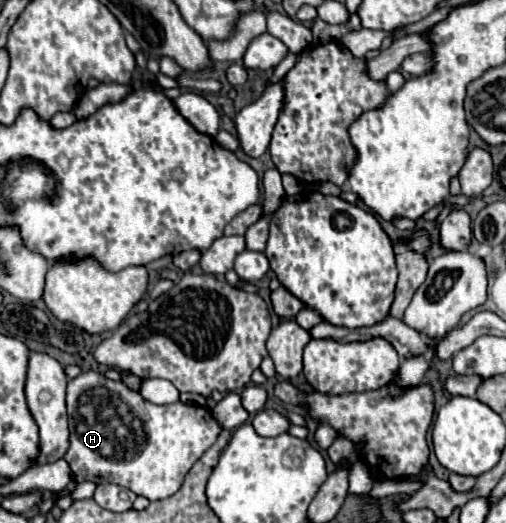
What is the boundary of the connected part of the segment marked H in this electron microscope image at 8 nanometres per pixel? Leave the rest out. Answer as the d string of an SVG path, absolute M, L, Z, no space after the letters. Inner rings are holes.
M84 372L68 382L66 394L68 406L68 426L70 426L70 448L64 460L70 464L74 480L90 480L94 484L114 482L118 486L130 488L148 500L162 500L180 490L186 474L194 462L216 442L220 434L220 424L214 420L208 408L176 404L152 404L144 400L138 392L126 388L122 382L108 380L100 372Z

